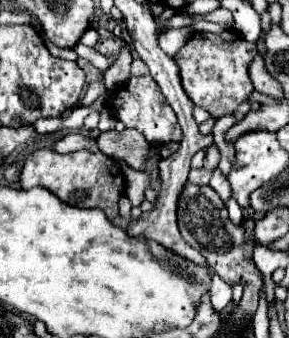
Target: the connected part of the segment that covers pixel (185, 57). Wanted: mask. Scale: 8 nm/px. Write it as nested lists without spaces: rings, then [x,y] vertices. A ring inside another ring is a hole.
[[[226,29],[218,35],[214,33],[194,33],[194,37],[188,39],[184,49],[178,53],[178,67],[180,67],[180,79],[184,91],[190,95],[190,99],[206,109],[212,117],[224,117],[236,111],[236,107],[254,91],[248,65],[252,63],[256,55],[256,45],[244,41],[234,29]]]

